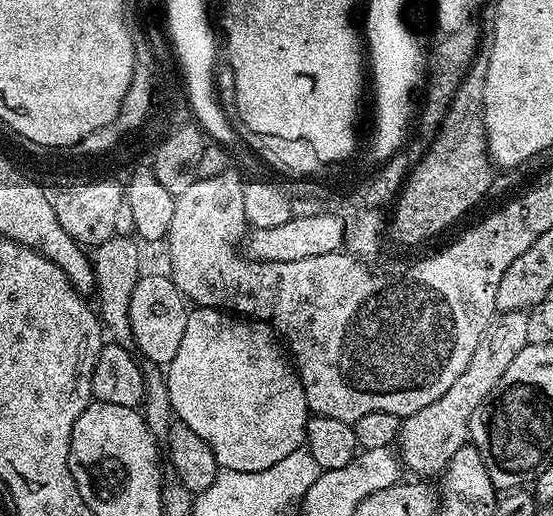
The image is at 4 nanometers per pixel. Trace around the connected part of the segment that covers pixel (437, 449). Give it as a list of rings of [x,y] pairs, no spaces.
[[[525,311],[501,312],[490,322],[484,337],[480,337],[480,345],[476,353],[472,353],[468,369],[464,369],[464,373],[456,377],[452,389],[448,389],[444,397],[436,397],[432,405],[424,405],[424,409],[416,409],[416,413],[403,418],[402,428],[396,440],[396,450],[403,468],[409,474],[410,471],[414,474],[411,476],[441,476],[452,461],[452,457],[456,457],[458,450],[467,446],[472,413],[476,413],[476,409],[480,409],[480,405],[499,390],[504,369],[508,369],[516,353],[520,353],[520,349],[524,349],[527,343],[531,342],[529,318],[531,319],[531,316]]]

